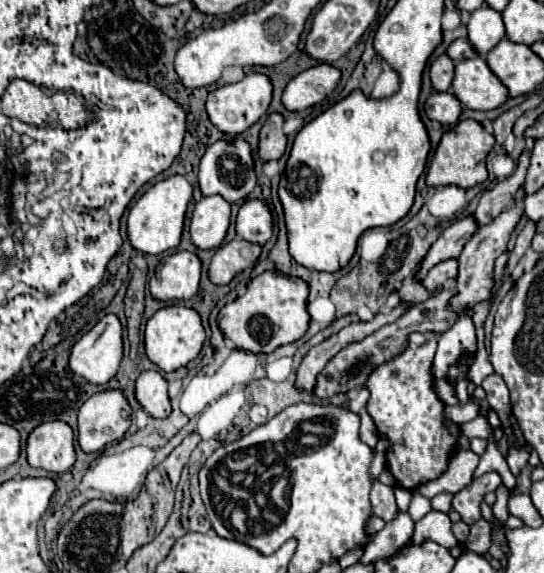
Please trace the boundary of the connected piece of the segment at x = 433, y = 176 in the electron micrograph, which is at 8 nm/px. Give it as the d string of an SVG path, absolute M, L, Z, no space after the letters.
M462 120L448 132L444 132L438 150L430 162L428 174L426 174L426 184L428 186L458 186L458 188L472 188L476 184L482 184L488 178L486 170L486 156L494 146L494 136L488 134L480 122L476 120Z

